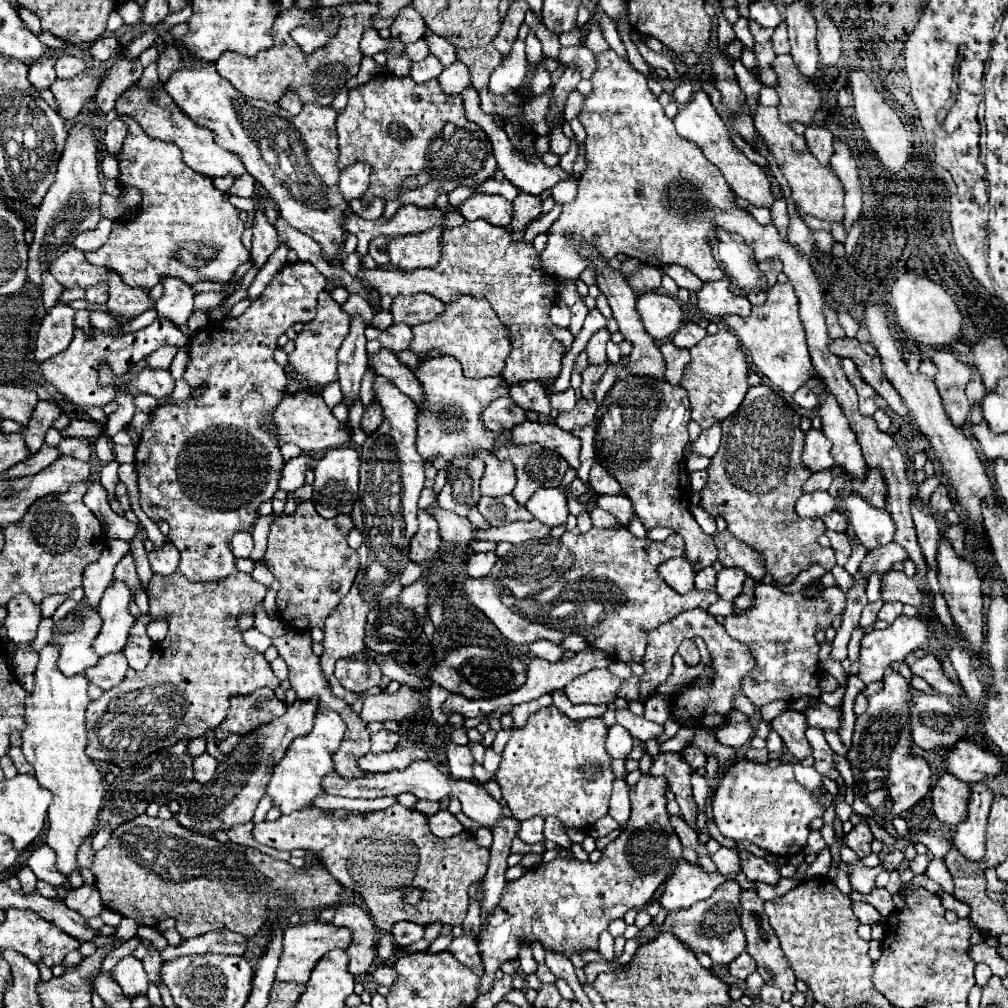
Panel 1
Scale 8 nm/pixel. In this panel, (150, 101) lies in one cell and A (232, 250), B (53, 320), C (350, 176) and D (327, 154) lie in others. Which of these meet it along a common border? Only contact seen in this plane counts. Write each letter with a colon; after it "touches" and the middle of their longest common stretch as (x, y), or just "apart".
A: touches (168, 142)
B: apart
C: apart
D: touches (203, 127)

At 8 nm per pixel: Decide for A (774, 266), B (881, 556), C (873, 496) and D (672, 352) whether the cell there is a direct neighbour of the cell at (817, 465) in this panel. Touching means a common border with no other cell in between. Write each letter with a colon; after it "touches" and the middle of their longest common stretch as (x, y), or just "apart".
A: apart
B: apart
C: apart
D: apart

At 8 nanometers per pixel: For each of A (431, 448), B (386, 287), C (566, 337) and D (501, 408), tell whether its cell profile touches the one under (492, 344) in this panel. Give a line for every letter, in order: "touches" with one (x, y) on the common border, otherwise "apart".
A: touches (464, 373)
B: touches (476, 296)
C: apart
D: apart

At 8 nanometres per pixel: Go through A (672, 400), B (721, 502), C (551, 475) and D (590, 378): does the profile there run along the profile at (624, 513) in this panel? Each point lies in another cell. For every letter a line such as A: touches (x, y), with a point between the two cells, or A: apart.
A: touches (631, 502)
B: apart
C: apart
D: apart

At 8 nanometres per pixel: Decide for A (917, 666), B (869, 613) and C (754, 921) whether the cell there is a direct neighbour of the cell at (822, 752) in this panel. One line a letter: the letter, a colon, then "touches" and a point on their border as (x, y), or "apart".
A: apart
B: apart
C: apart

